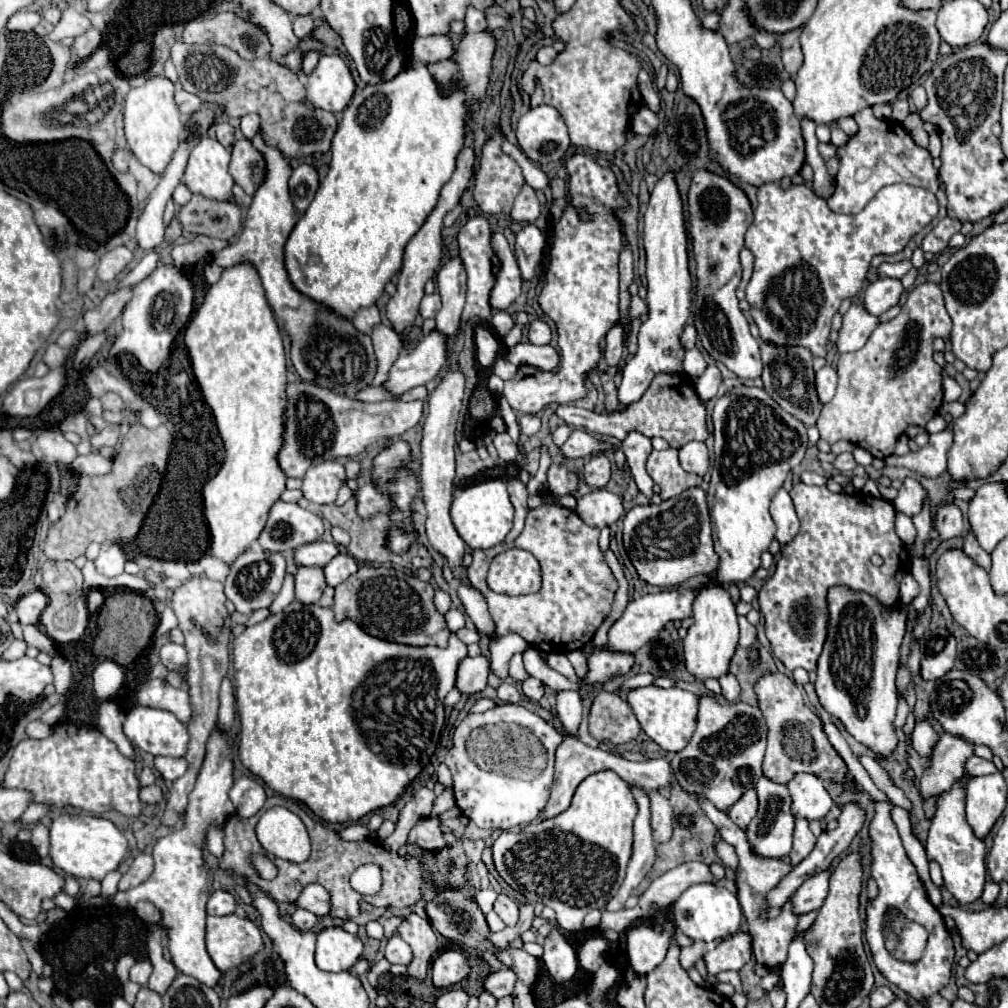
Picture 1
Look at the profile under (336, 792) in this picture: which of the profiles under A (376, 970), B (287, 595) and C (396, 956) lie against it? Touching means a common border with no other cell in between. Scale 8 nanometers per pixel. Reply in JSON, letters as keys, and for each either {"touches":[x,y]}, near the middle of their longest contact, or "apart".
{"A":"apart","B":{"touches":[283,609]},"C":"apart"}

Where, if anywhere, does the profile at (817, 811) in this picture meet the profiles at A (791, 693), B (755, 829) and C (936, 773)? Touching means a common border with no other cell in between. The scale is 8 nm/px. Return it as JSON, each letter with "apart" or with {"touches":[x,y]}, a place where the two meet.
{"A":{"touches":[807,772]},"B":{"touches":[791,801]},"C":"apart"}

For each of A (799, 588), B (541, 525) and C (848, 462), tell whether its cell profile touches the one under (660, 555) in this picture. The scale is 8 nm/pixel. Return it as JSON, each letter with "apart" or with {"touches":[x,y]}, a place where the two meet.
{"A":"apart","B":"apart","C":"apart"}

